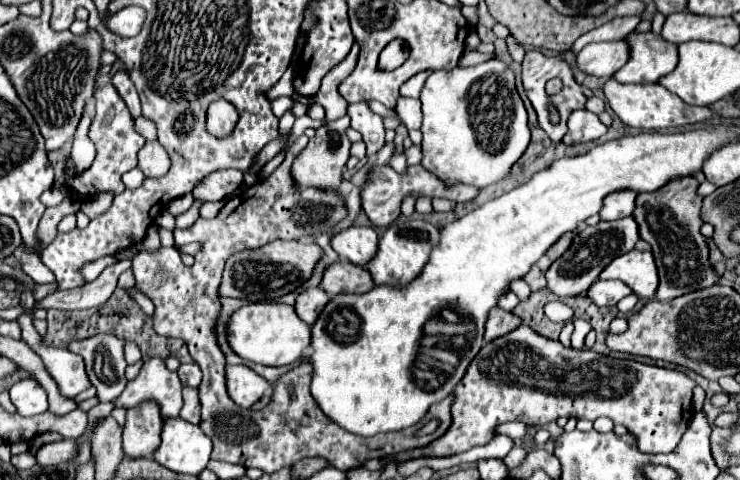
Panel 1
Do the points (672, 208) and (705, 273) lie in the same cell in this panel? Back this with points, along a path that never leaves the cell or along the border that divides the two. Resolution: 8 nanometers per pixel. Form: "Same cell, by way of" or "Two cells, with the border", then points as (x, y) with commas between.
Same cell, by way of (686, 241)

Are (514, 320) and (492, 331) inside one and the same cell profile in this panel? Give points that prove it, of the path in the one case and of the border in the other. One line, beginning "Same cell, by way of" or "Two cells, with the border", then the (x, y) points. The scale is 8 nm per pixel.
Same cell, by way of (503, 328)

